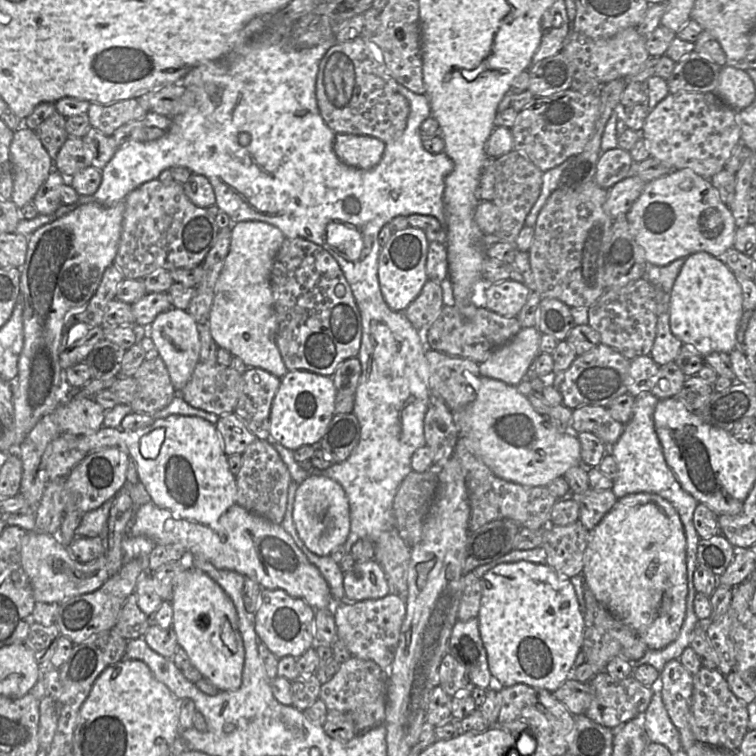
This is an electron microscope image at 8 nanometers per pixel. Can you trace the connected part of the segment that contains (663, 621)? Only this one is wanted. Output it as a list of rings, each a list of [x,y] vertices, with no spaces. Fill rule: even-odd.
[[[657,494],[619,498],[590,531],[582,575],[598,602],[629,626],[648,649],[669,645],[680,633],[688,595],[686,536],[676,509]]]

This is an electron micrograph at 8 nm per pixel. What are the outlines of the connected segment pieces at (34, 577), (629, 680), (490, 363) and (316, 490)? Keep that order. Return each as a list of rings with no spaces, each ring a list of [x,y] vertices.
[[[37,531],[27,532],[22,539],[21,564],[36,602],[61,603],[72,597],[94,592],[110,577],[105,555],[88,563],[79,563],[73,559],[57,535]]]
[[[604,670],[597,673],[588,683],[594,689],[594,698],[584,715],[610,729],[619,728],[632,719],[641,719],[653,696],[653,689],[641,684],[632,675],[618,679],[610,676]]]
[[[537,327],[521,328],[511,341],[492,352],[479,364],[481,376],[517,386],[540,352],[541,332]]]
[[[312,474],[298,485],[292,517],[299,538],[311,552],[321,557],[344,545],[350,532],[350,507],[346,493],[338,482],[324,475]]]

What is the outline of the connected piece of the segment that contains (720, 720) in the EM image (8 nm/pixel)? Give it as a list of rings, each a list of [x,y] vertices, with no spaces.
[[[702,666],[699,672],[693,675],[689,714],[689,723],[695,740],[716,748],[738,752],[749,730],[747,705],[733,694],[726,681],[726,676],[722,675],[718,669],[711,670]]]

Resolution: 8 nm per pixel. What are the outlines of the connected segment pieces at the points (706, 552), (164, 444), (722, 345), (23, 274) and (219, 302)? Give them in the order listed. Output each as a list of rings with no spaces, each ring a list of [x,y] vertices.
[[[720,533],[699,541],[697,548],[698,564],[711,571],[716,576],[721,576],[736,553],[736,548]]]
[[[170,415],[137,430],[102,426],[95,433],[78,436],[77,448],[86,453],[110,447],[128,454],[153,504],[183,519],[214,525],[237,501],[235,477],[230,472],[219,433],[215,425],[203,418]]]
[[[697,252],[685,258],[670,293],[669,311],[673,335],[703,357],[713,352],[729,354],[736,348],[737,330],[744,313],[742,289],[734,272],[719,258],[706,252]]]
[[[124,200],[109,207],[83,204],[28,236],[26,258],[20,268],[24,345],[13,382],[14,442],[9,453],[18,453],[18,447],[38,421],[52,413],[75,390],[65,382],[65,370],[59,363],[65,321],[71,313],[84,307],[96,291],[104,270],[113,264],[124,209]]]
[[[262,221],[231,225],[229,253],[214,288],[208,326],[218,347],[239,357],[248,368],[261,368],[278,378],[288,371],[276,344],[277,313],[271,288],[275,257],[285,240],[275,226]]]

